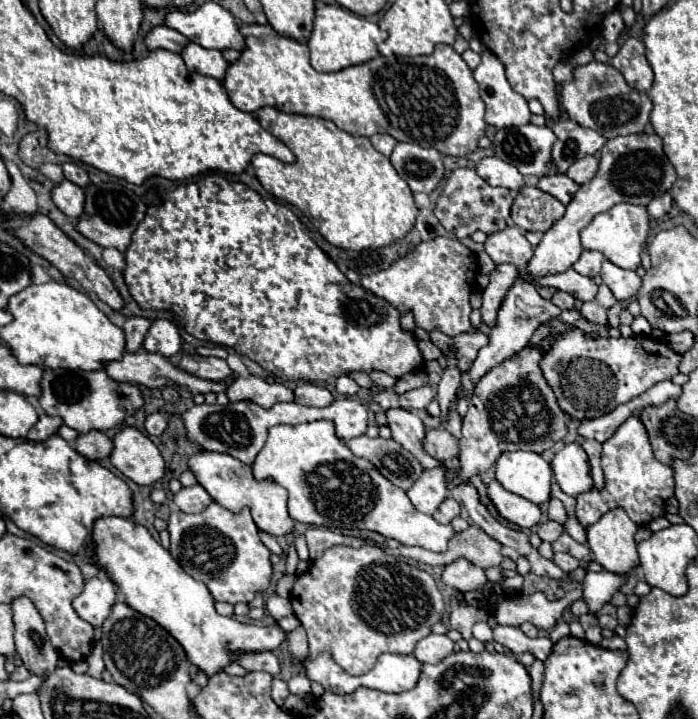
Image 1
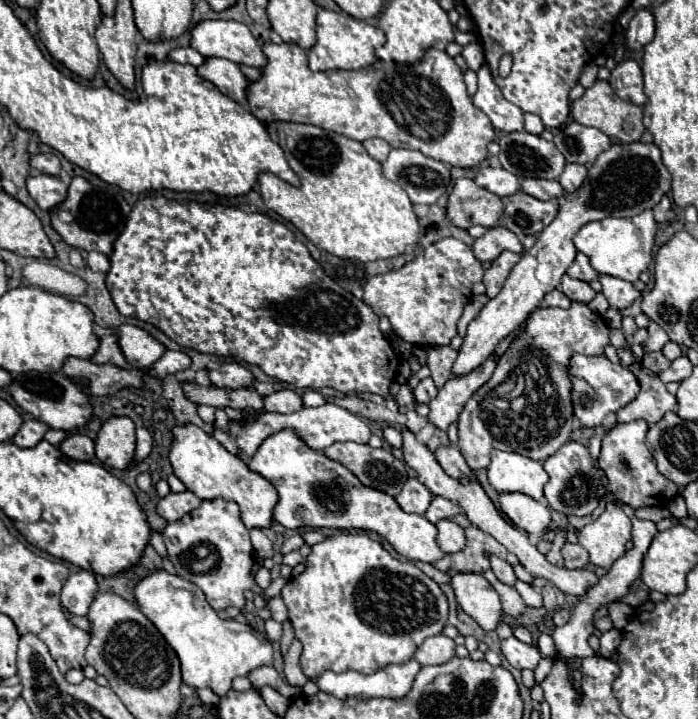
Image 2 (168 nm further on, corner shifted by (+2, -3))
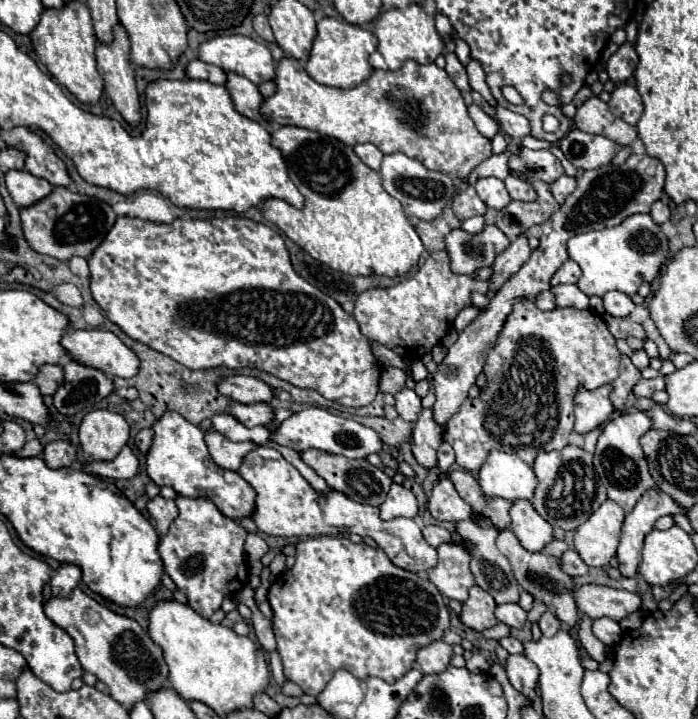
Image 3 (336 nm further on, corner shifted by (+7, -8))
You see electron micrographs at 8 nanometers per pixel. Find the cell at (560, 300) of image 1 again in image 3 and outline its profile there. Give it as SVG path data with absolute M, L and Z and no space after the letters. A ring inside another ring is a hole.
M550 290L540 292L540 294L536 296L536 306L538 306L540 310L552 310L552 308L556 308L556 304L554 304L554 294L552 294Z

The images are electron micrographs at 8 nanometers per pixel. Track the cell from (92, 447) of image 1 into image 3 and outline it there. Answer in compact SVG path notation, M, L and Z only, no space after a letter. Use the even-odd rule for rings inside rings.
M56 440L44 446L44 462L48 468L66 468L76 462L76 448L70 442Z

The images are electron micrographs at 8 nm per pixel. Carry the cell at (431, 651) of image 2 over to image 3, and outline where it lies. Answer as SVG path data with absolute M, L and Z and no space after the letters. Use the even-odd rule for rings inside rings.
M436 640L418 650L416 662L424 674L438 674L448 668L450 658L452 658L452 646L442 640Z

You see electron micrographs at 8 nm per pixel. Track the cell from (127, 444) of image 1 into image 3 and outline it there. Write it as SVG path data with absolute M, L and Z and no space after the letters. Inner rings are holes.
M92 410L80 422L80 446L86 462L112 460L128 442L128 422L108 410Z

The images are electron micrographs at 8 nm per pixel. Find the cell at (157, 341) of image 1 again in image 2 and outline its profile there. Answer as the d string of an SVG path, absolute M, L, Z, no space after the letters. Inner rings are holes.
M121 325L117 333L121 335L121 351L125 351L129 367L149 369L167 351L161 341L141 327Z

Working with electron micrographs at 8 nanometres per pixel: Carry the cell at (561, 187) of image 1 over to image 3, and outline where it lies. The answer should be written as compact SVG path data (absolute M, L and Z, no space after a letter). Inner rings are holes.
M508 176L504 180L504 184L506 184L506 190L508 190L512 200L524 200L524 202L536 200L536 192L528 182L524 182L520 178L514 178L514 176Z

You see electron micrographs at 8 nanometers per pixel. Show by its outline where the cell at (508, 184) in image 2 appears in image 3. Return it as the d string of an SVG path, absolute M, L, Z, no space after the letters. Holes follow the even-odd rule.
M480 178L476 180L474 184L480 200L488 206L488 208L496 208L496 210L502 210L504 206L510 204L510 196L508 196L508 190L504 188L504 182L498 180L498 178Z

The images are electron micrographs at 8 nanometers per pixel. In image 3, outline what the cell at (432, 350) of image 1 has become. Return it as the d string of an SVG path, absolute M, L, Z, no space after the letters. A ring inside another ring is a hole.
M402 388L394 398L396 398L396 410L398 410L400 418L404 418L406 422L416 422L422 406L420 406L420 398L414 394L414 390Z

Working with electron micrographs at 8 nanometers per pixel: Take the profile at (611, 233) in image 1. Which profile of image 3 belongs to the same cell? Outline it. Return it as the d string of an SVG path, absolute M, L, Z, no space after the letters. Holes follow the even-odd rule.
M632 214L618 226L590 230L568 240L568 256L582 268L578 288L586 296L604 296L610 290L634 296L642 282L652 282L668 258L668 238L650 214Z

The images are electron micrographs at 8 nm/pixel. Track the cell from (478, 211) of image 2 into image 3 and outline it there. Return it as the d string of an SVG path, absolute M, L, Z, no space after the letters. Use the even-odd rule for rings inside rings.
M468 186L466 190L462 190L460 194L454 196L452 210L454 210L454 216L458 220L466 220L466 218L472 218L476 214L484 214L486 212L486 204L478 198L476 190L472 186Z

